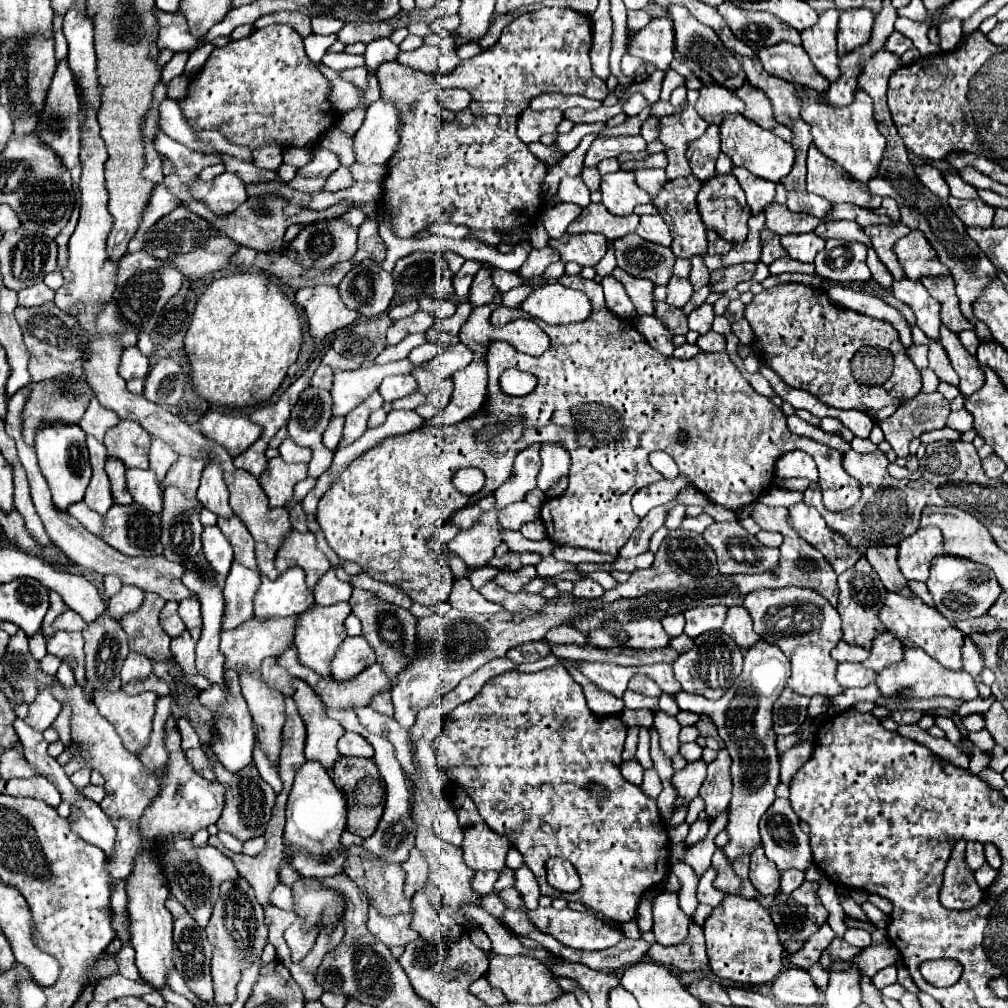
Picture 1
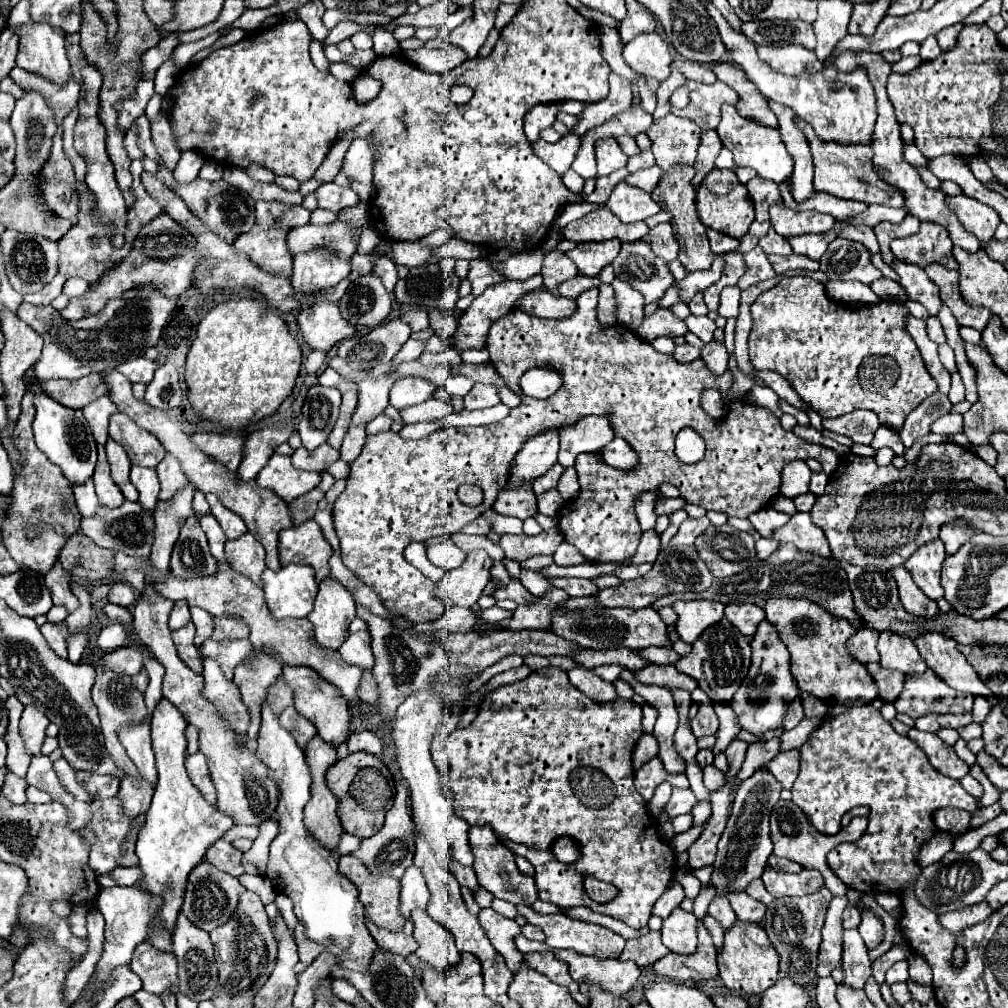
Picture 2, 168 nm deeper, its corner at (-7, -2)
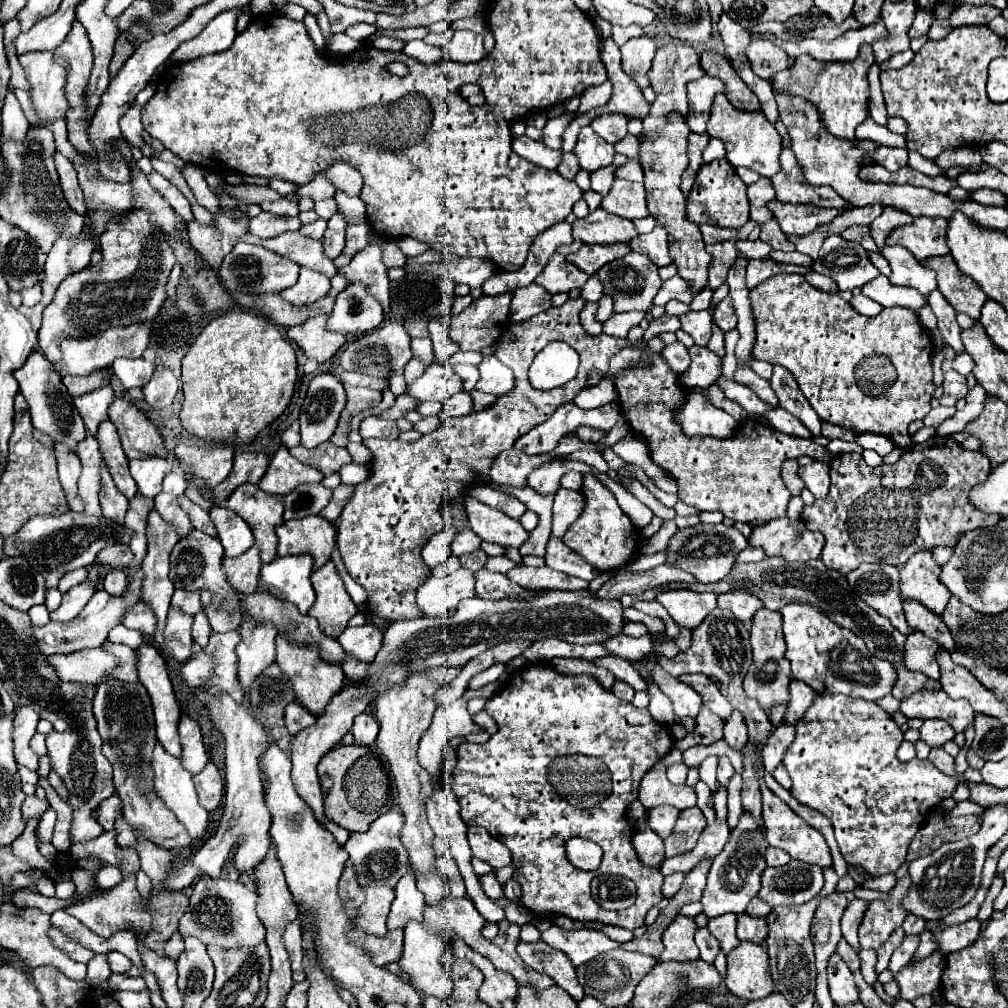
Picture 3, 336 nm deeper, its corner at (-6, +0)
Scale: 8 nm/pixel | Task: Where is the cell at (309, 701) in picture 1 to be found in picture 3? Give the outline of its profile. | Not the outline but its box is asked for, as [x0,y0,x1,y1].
[277,640,345,716]

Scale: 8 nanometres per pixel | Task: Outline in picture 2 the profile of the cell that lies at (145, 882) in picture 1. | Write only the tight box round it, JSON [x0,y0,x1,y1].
[136,700,232,930]

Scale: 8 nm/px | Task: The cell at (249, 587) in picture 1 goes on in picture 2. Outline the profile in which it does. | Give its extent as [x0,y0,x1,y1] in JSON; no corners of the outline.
[212,616,250,640]

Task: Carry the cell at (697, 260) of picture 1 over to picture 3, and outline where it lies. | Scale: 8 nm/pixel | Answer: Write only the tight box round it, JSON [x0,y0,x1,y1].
[691,286,713,310]

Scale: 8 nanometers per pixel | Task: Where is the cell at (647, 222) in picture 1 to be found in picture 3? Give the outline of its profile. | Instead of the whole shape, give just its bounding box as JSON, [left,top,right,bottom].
[629,226,671,266]

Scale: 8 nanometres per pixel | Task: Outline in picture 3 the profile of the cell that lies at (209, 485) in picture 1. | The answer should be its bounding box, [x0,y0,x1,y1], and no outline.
[209,506,253,556]

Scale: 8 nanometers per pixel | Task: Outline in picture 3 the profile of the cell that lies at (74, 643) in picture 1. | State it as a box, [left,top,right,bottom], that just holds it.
[45,588,63,612]

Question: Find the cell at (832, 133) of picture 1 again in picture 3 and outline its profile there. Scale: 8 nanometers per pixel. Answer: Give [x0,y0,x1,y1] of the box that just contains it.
[769,48,873,140]

